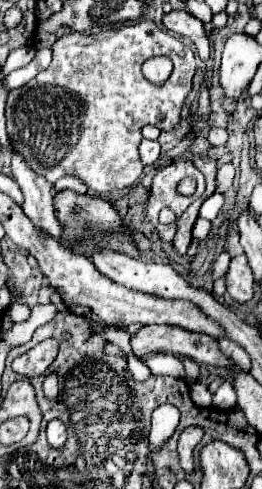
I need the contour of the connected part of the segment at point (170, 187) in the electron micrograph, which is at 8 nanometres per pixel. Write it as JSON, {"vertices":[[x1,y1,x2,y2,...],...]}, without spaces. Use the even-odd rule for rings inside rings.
{"vertices":[[174,161,170,163,168,167,162,167,158,169,158,173,154,175,152,179,152,185,150,185,150,195,146,195,144,203,138,201,142,207,144,207,144,215,148,217,148,221,156,227,160,239,164,243,172,243,174,241,174,235,176,235,176,223,170,223,170,225,162,225,158,221,158,213,168,207,176,217,182,215,188,205,198,199,200,195,204,193,204,183,202,183,202,175,200,171,192,165,192,161],[184,177,194,177,196,181,196,191,194,195,190,197,184,197,178,193,178,183,184,179]]}

